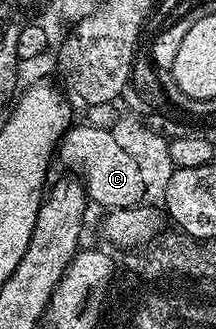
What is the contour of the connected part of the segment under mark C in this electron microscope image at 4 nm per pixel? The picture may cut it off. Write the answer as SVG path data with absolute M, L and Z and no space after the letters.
M93 124L86 126L71 125L62 137L56 151L57 161L67 166L67 171L74 172L77 166L86 169L84 185L89 199L104 207L104 210L118 209L139 205L144 198L145 186L134 158L125 149L119 147L106 129Z

